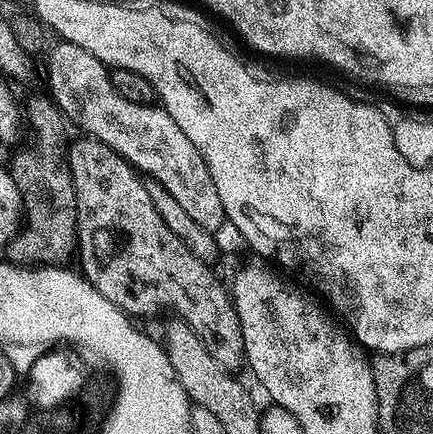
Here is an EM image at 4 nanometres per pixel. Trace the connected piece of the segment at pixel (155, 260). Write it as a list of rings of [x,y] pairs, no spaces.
[[[79,136],[67,143],[66,157],[68,171],[76,193],[76,248],[80,258],[79,273],[106,300],[113,302],[119,310],[129,316],[136,316],[140,306],[144,310],[156,310],[159,306],[173,306],[175,317],[185,322],[206,344],[206,352],[218,360],[218,364],[229,368],[245,361],[242,328],[236,315],[236,307],[229,291],[216,279],[213,267],[203,262],[170,228],[166,228],[166,220],[154,208],[154,200],[150,200],[145,179],[141,177],[135,166],[132,166],[114,148],[102,144],[102,140]]]

